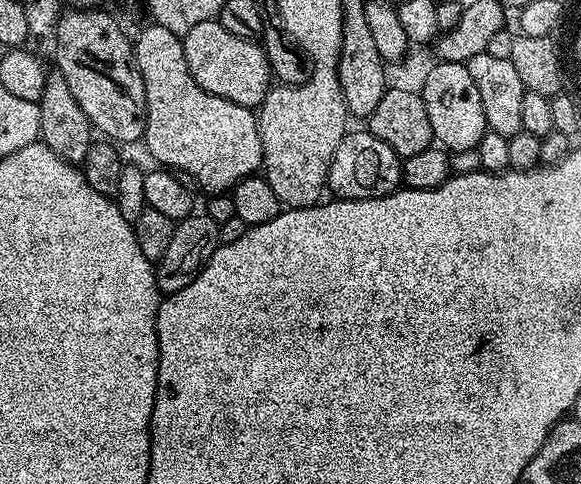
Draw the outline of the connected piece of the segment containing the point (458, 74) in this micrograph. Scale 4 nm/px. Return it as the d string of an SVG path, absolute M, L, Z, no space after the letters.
M434 61L428 75L421 78L419 84L436 145L454 154L477 149L487 127L479 87L475 85L475 80L471 80L471 72L467 72L465 62Z

